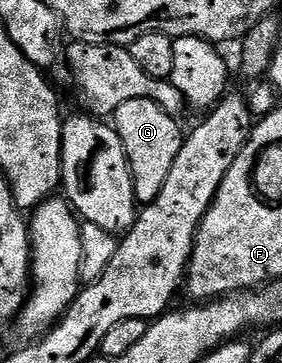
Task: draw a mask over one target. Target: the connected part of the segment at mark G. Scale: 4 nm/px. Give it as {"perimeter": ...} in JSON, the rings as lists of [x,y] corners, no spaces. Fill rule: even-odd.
{"perimeter":[[[133,98],[125,102],[125,106],[117,106],[113,113],[113,127],[125,146],[135,199],[140,205],[151,204],[153,198],[161,194],[161,186],[165,186],[165,178],[169,178],[169,170],[177,154],[181,154],[185,132],[179,129],[179,123],[176,117],[165,114],[157,102],[149,102],[145,98]]]}

